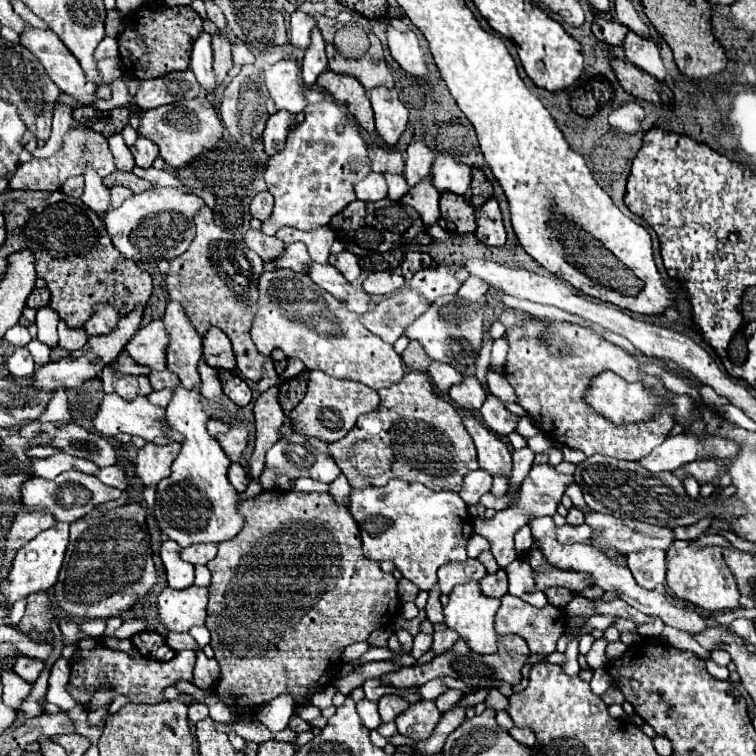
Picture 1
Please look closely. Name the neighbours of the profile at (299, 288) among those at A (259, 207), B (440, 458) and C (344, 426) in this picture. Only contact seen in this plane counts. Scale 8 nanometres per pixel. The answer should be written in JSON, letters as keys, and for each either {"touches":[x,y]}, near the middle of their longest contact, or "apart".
{"A":"apart","B":{"touches":[394,382]},"C":{"touches":[344,378]}}

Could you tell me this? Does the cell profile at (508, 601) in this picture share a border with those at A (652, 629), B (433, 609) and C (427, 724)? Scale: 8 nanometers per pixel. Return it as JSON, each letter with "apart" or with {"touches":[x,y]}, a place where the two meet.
{"A":"apart","B":"apart","C":"apart"}

